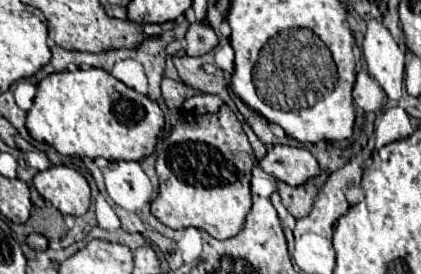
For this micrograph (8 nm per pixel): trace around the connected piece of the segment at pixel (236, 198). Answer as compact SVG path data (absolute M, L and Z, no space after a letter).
M222 105L218 113L192 115L186 113L174 125L170 137L166 137L156 149L156 173L160 179L158 197L152 201L152 215L170 229L196 227L208 231L214 239L230 239L238 235L244 219L250 211L250 171L254 165L252 147L248 137L228 105Z

